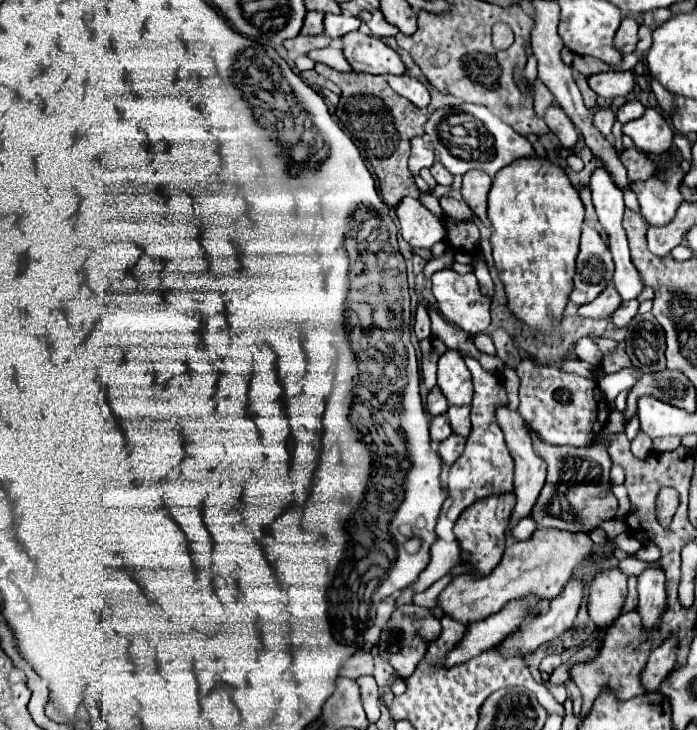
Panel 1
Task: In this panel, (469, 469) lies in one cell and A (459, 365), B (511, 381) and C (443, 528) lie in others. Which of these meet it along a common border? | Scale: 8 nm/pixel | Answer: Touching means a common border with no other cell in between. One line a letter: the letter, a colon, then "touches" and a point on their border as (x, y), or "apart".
A: touches (471, 380)
B: touches (505, 390)
C: touches (447, 508)

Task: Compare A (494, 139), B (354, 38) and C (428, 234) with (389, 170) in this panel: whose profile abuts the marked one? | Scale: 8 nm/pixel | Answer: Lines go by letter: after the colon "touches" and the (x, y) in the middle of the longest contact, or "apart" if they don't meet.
A: touches (425, 124)
B: touches (367, 73)
C: touches (403, 198)

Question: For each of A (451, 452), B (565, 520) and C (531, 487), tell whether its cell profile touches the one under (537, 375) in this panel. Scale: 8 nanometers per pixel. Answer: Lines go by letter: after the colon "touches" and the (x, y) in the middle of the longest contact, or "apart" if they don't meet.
A: apart
B: touches (557, 444)
C: touches (523, 419)

